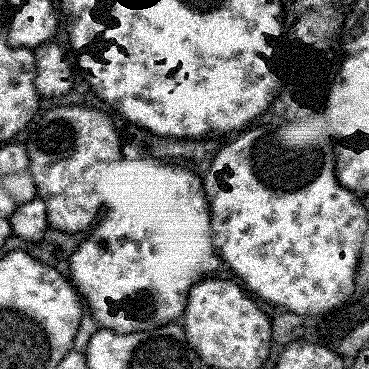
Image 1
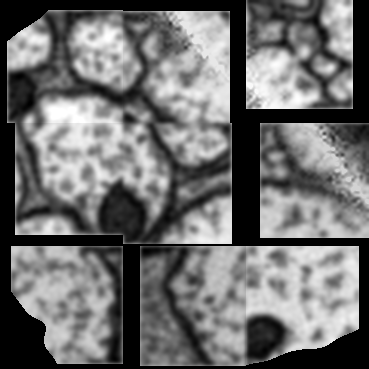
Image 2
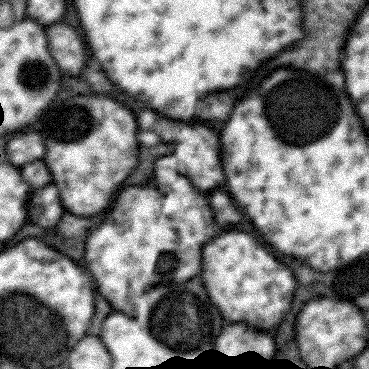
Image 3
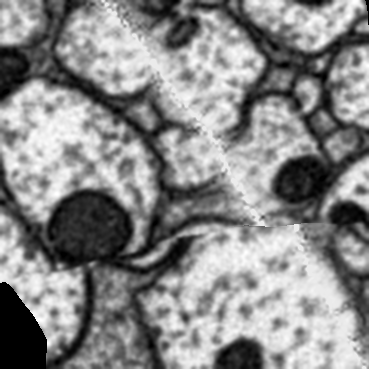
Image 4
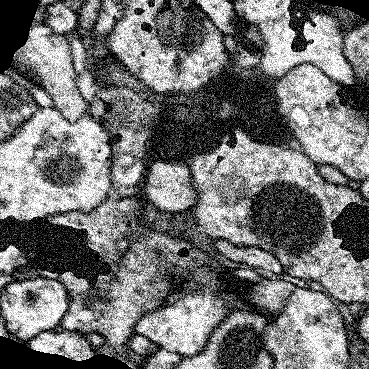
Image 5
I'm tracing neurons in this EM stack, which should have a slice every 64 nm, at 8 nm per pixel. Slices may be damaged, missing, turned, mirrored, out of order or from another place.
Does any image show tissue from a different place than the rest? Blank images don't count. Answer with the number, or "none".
5

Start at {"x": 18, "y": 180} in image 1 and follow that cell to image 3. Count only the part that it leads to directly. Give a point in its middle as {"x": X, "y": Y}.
{"x": 36, "y": 173}

